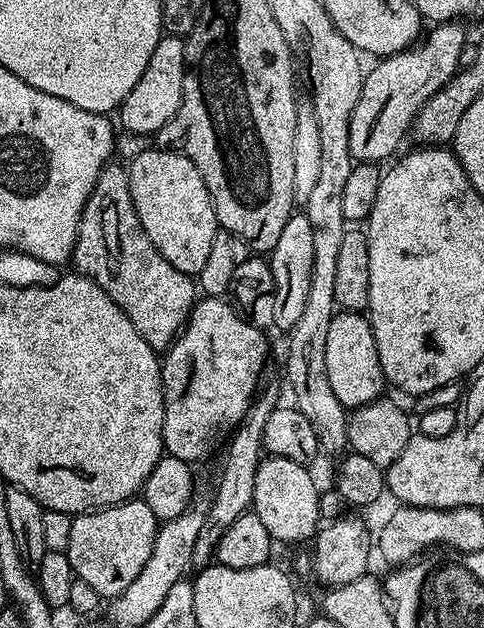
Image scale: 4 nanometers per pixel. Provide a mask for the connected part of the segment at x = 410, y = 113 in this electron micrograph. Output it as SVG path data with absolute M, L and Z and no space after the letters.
M450 21L430 26L424 38L413 46L394 55L378 58L374 67L368 68L363 81L363 93L359 93L359 101L355 101L355 113L351 113L349 139L354 161L381 165L384 159L392 160L402 150L401 142L405 135L407 139L410 134L423 105L435 97L435 93L439 93L439 89L443 89L443 85L447 85L447 81L451 81L462 66L465 31L461 25L460 22Z

